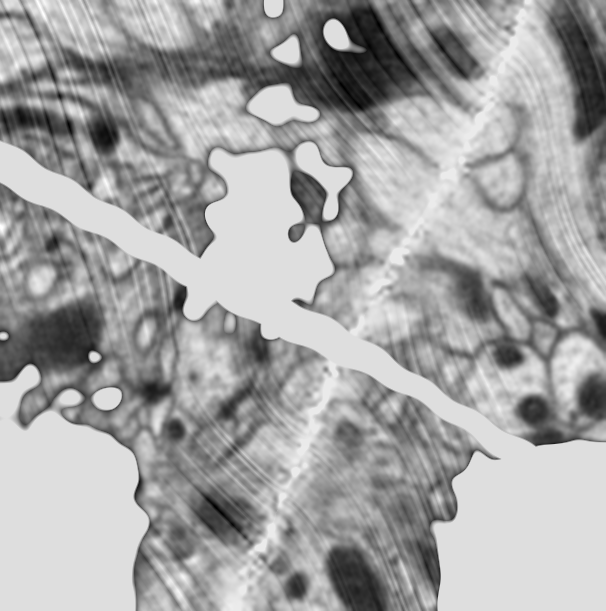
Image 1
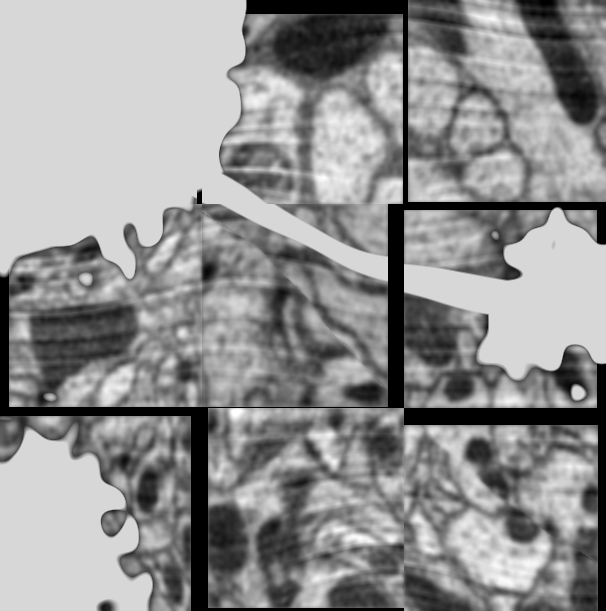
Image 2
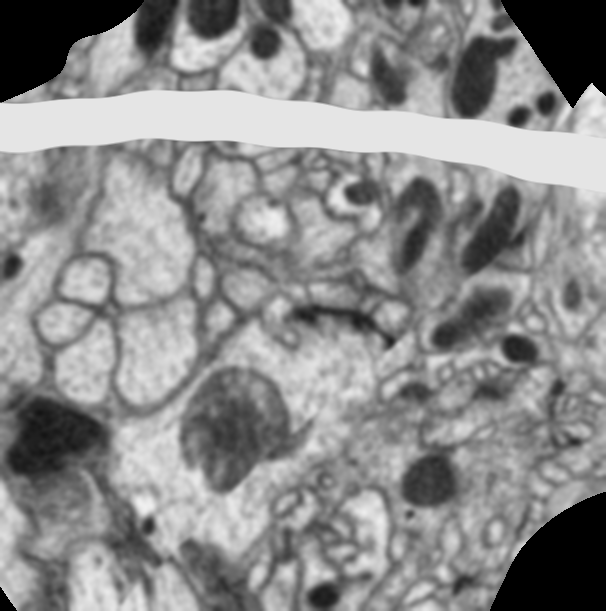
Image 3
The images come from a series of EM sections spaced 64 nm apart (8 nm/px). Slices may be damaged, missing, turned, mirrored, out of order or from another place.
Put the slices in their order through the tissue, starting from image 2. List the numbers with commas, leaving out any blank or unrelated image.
2, 1, 3

